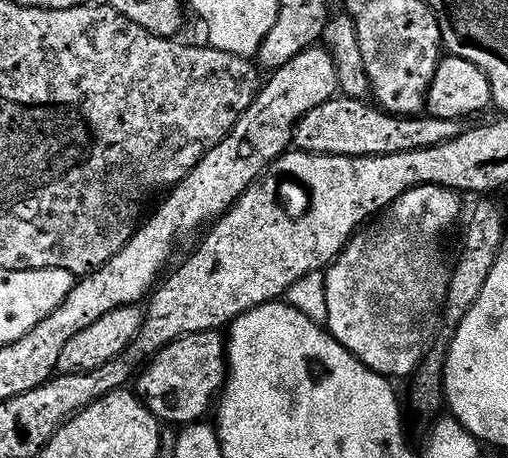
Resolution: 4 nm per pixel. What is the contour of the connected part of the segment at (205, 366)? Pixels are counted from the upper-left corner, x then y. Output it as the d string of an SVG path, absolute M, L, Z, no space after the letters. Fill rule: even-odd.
M186 331L183 335L174 335L160 346L144 352L128 376L120 384L108 388L108 394L113 398L130 398L130 402L134 402L134 410L142 410L146 418L155 418L159 423L193 425L203 419L201 417L225 385L225 353L226 336L223 331Z

